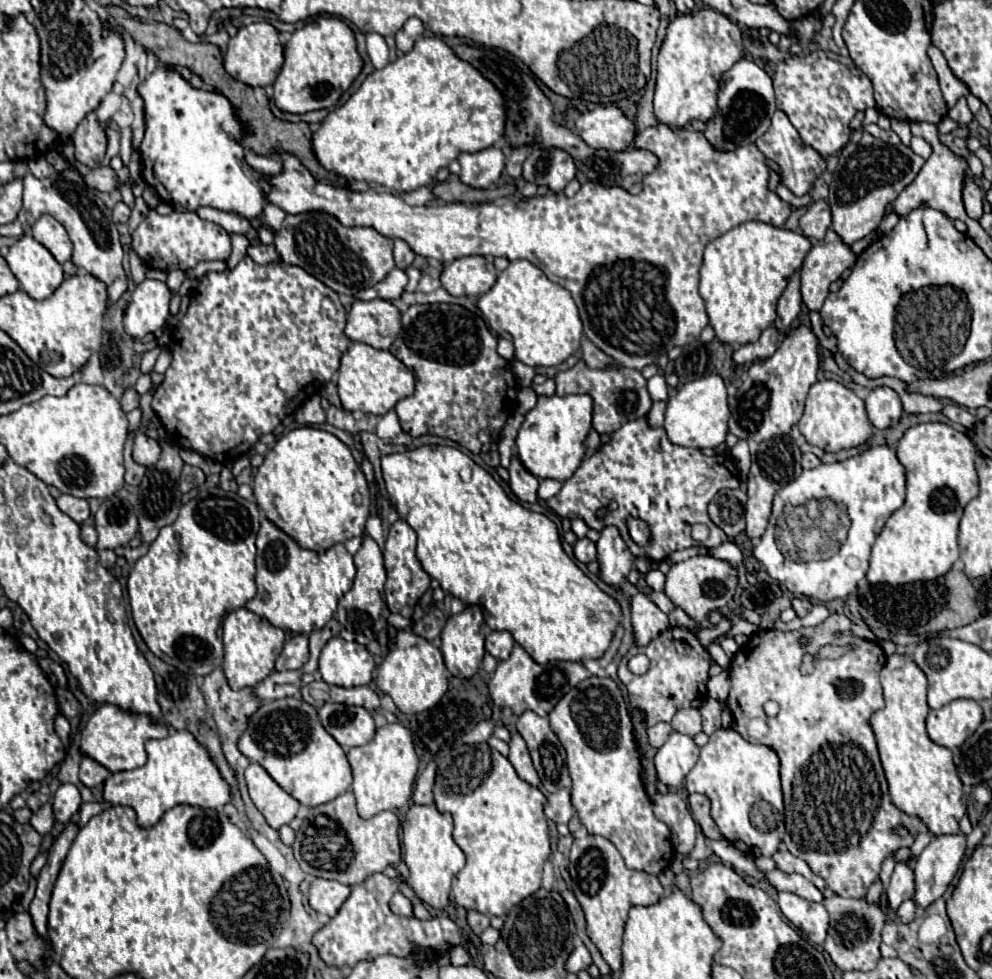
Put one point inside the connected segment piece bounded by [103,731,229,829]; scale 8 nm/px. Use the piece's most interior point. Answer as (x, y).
(178, 772)

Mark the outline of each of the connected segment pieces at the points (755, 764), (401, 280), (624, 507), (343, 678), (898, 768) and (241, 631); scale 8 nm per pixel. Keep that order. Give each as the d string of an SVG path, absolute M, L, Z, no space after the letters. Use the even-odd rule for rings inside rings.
M719 729L709 737L709 743L701 749L697 765L685 779L685 787L689 793L701 793L711 801L711 817L717 823L721 835L729 839L739 851L749 857L773 855L783 839L783 795L779 783L779 757L771 747L753 745L745 741L735 729Z
M393 269L379 285L375 285L375 287L369 289L369 291L363 291L359 297L367 301L373 299L393 301L393 299L399 299L399 297L403 295L405 285L407 285L407 275L405 275L401 269Z
M647 417L629 421L615 433L611 433L609 443L603 443L589 459L583 459L571 479L567 479L561 491L547 501L547 505L565 519L583 519L591 529L601 531L603 527L617 527L625 517L641 517L651 527L651 543L637 547L627 539L627 547L633 557L645 557L651 563L667 559L673 551L703 545L705 549L719 547L727 541L727 535L709 521L707 505L717 495L719 489L737 489L737 467L733 459L723 453L715 457L703 455L699 449L689 449L681 445L671 445L663 427L651 427ZM609 501L617 501L617 511L611 511L607 519L597 519L595 511L607 507ZM693 523L707 523L711 537L703 543L697 543L691 537Z
M333 637L321 651L319 673L325 683L339 687L369 685L373 679L375 661L373 655L357 643L347 643L341 637Z
M891 655L881 671L885 707L871 717L877 737L881 763L889 783L891 803L911 817L919 817L933 835L959 833L959 821L965 815L965 795L947 747L933 743L925 731L927 677L911 657Z
M245 607L231 611L227 619L223 621L223 673L227 677L227 683L231 689L245 689L253 687L259 681L263 681L275 665L275 659L279 657L285 641L285 631L273 627L269 621L257 617L255 613L247 611Z

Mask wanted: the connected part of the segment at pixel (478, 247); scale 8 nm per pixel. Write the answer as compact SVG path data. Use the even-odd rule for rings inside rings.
M655 125L655 127L649 127L649 129L645 129L645 131L641 131L641 133L637 133L637 137L635 137L635 141L633 141L633 147L635 149L647 149L647 151L651 151L657 159L659 159L659 163L665 163L665 169L661 169L659 165L657 165L657 169L653 171L653 175L647 175L645 177L645 183L643 183L643 191L639 193L639 195L629 195L625 189L619 189L619 187L601 187L601 185L595 185L595 183L585 183L579 191L577 191L577 195L575 197L571 197L571 199L567 199L563 193L553 193L553 195L545 195L545 197L531 197L531 199L521 199L519 203L513 203L513 205L509 205L509 203L505 203L505 205L495 205L495 203L477 203L477 205L465 205L465 203L447 203L447 205L435 205L435 207L411 207L411 205L407 205L401 197L397 197L395 193L391 193L391 191L379 191L377 187L367 187L365 191L351 191L349 187L335 187L335 185L327 185L327 183L321 183L321 181L317 181L317 179L313 179L313 175L299 163L299 159L295 157L295 155L291 155L291 153L277 153L277 157L281 159L281 163L283 163L283 171L279 173L279 175L265 175L263 179L269 183L269 193L267 193L267 201L269 203L273 203L273 205L277 205L279 209L283 209L285 213L291 213L291 215L299 215L299 213L305 213L305 211L325 211L325 213L329 213L329 215L333 215L335 219L339 219L339 223L341 225L345 225L345 227L373 227L375 231L379 231L383 237L389 237L389 239L403 239L409 247L411 247L411 251L415 253L415 255L421 255L421 257L427 257L427 259L435 259L435 261L441 261L441 263L451 263L453 259L459 259L459 257L465 257L465 255L493 255L493 257L507 257L509 261L517 261L517 259L527 259L529 263L533 263L535 267L541 267L541 269L545 269L545 275L553 281L553 283L557 283L557 285L561 285L561 287L565 287L567 291L571 291L573 293L573 299L575 299L575 305L577 305L577 309L579 309L579 317L581 317L581 321L583 321L583 331L585 331L585 335L603 351L603 353L607 353L609 357L613 357L615 361L619 361L621 365L627 365L627 367L631 367L631 369L643 369L645 365L651 365L651 363L657 363L657 359L659 359L659 355L663 355L663 353L669 353L673 347L677 347L677 345L687 345L687 343L691 343L691 341L695 341L699 335L701 335L701 331L707 327L707 323L709 323L709 319L707 319L707 313L705 313L705 303L703 303L703 299L701 299L701 295L699 295L699 267L701 267L701 261L703 261L703 247L711 241L711 239L715 239L715 237L719 237L719 235L723 235L723 233L727 233L727 231L731 231L733 227L737 227L737 225L741 225L741 223L747 223L747 221L761 221L761 223L767 223L767 225L773 225L773 227L781 227L785 221L787 221L787 217L789 217L789 213L791 213L791 209L789 209L789 205L787 203L783 203L779 197L777 197L777 193L771 193L769 189L767 189L767 181L769 181L769 167L767 167L767 163L765 163L765 157L763 157L763 153L757 149L757 145L755 143L751 143L751 145L745 145L745 147L739 147L739 149L735 149L735 151L717 151L707 139L705 139L705 135L701 133L701 131L695 131L695 129L681 129L679 133L675 133L675 131L671 131L671 129L667 129L667 125Z

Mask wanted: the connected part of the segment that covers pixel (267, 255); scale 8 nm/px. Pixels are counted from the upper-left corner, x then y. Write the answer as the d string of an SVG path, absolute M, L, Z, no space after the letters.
M259 243L259 245L249 245L249 247L247 247L247 255L249 255L255 263L261 263L261 265L265 265L267 261L279 259L279 253L275 253L275 247L273 247L273 245L263 245L263 243Z

